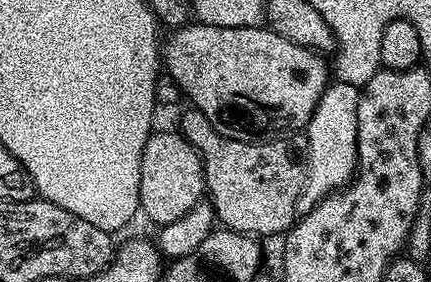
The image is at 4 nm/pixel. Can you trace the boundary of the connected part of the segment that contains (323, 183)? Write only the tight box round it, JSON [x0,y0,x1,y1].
[296,100,359,216]

